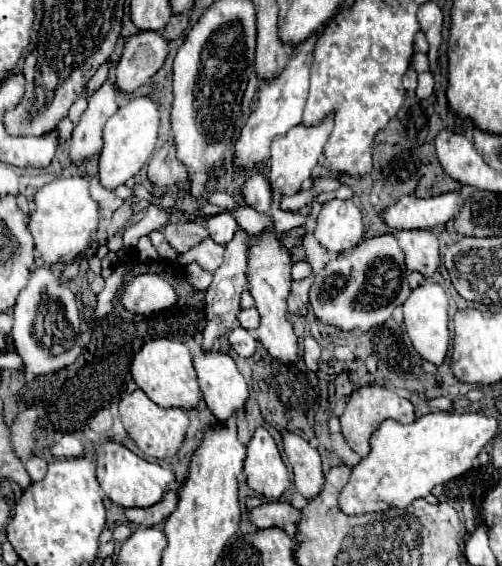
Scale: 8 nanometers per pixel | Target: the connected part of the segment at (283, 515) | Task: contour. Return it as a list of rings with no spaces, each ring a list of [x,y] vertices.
[[[270,501],[270,503],[262,503],[256,509],[250,509],[248,519],[256,525],[256,529],[278,527],[284,533],[288,533],[290,537],[294,537],[296,523],[300,519],[300,511],[294,509],[290,503]]]

